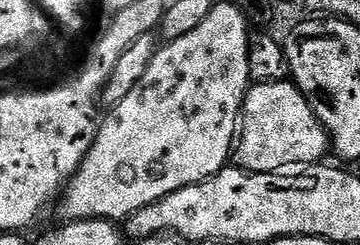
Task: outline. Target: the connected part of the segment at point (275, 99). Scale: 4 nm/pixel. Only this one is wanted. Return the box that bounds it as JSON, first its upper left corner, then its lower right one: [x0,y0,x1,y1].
[233,82,329,173]

